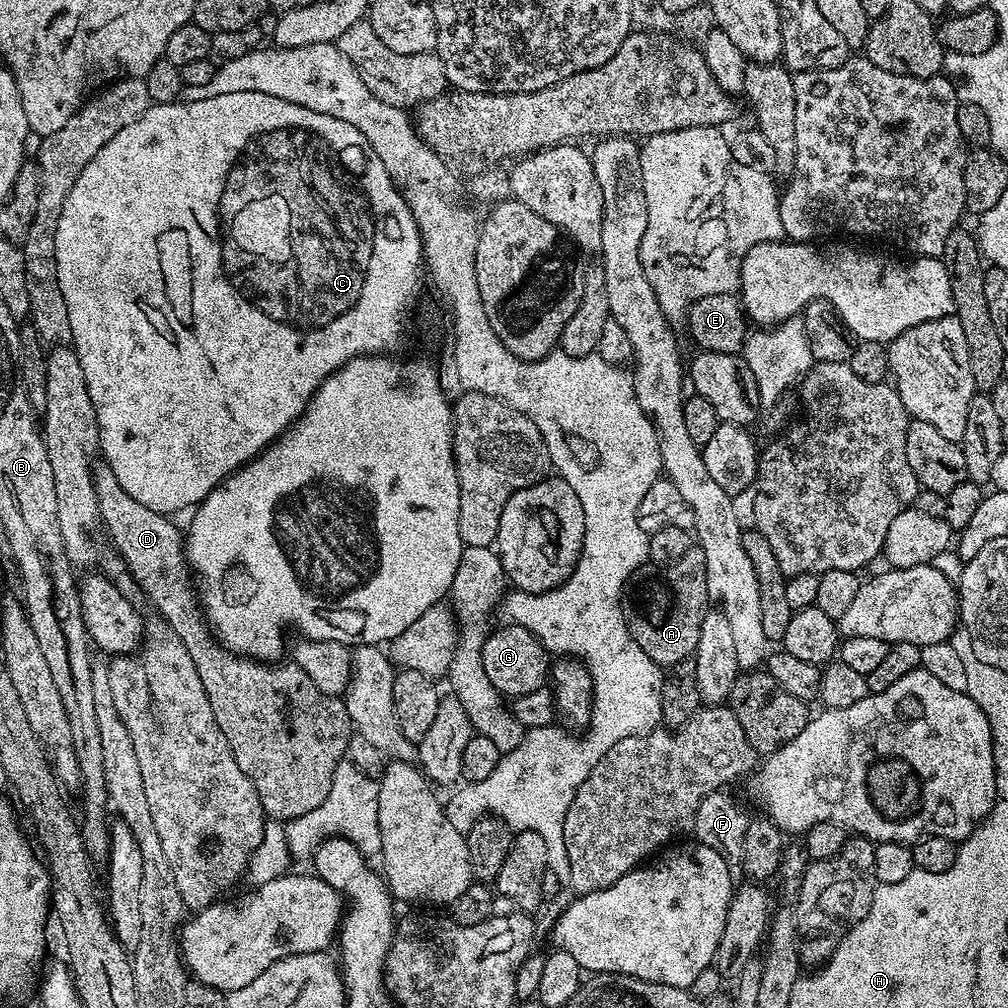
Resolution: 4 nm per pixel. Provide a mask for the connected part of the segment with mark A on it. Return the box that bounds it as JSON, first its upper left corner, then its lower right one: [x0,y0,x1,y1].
[624,546,710,666]

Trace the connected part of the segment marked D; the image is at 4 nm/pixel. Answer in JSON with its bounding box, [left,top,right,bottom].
[92,463,354,822]

